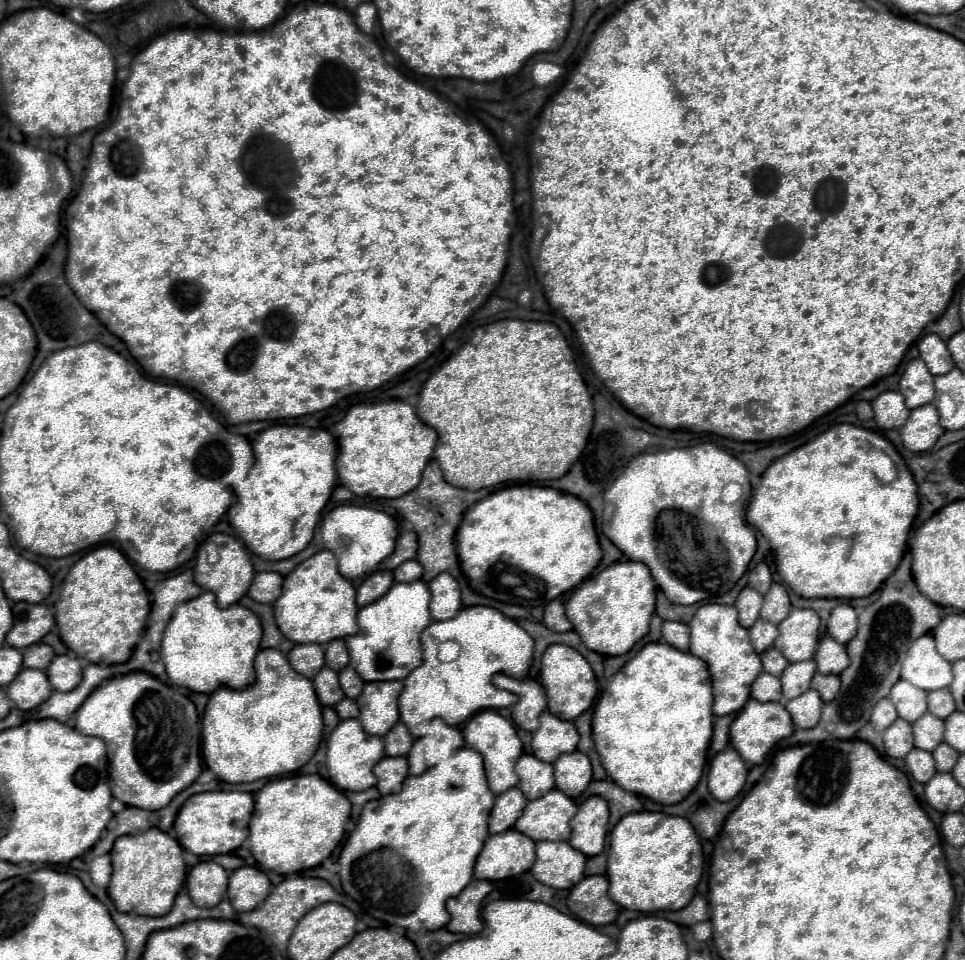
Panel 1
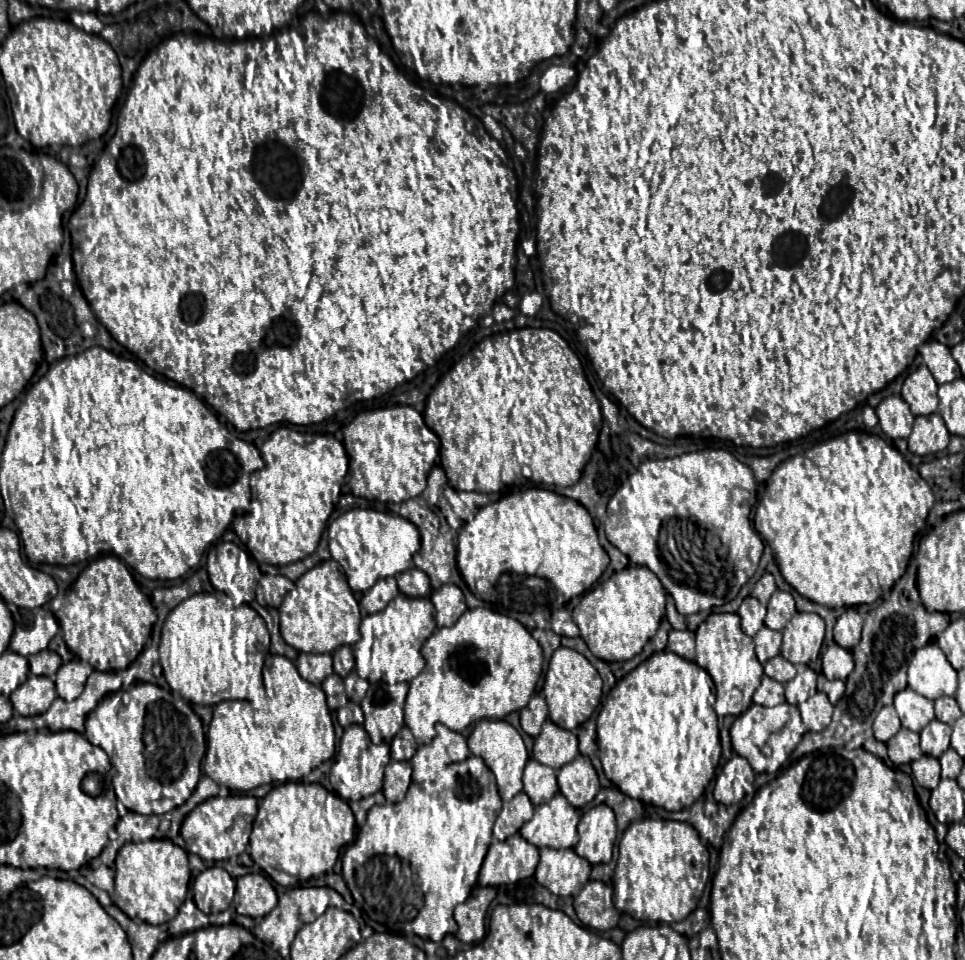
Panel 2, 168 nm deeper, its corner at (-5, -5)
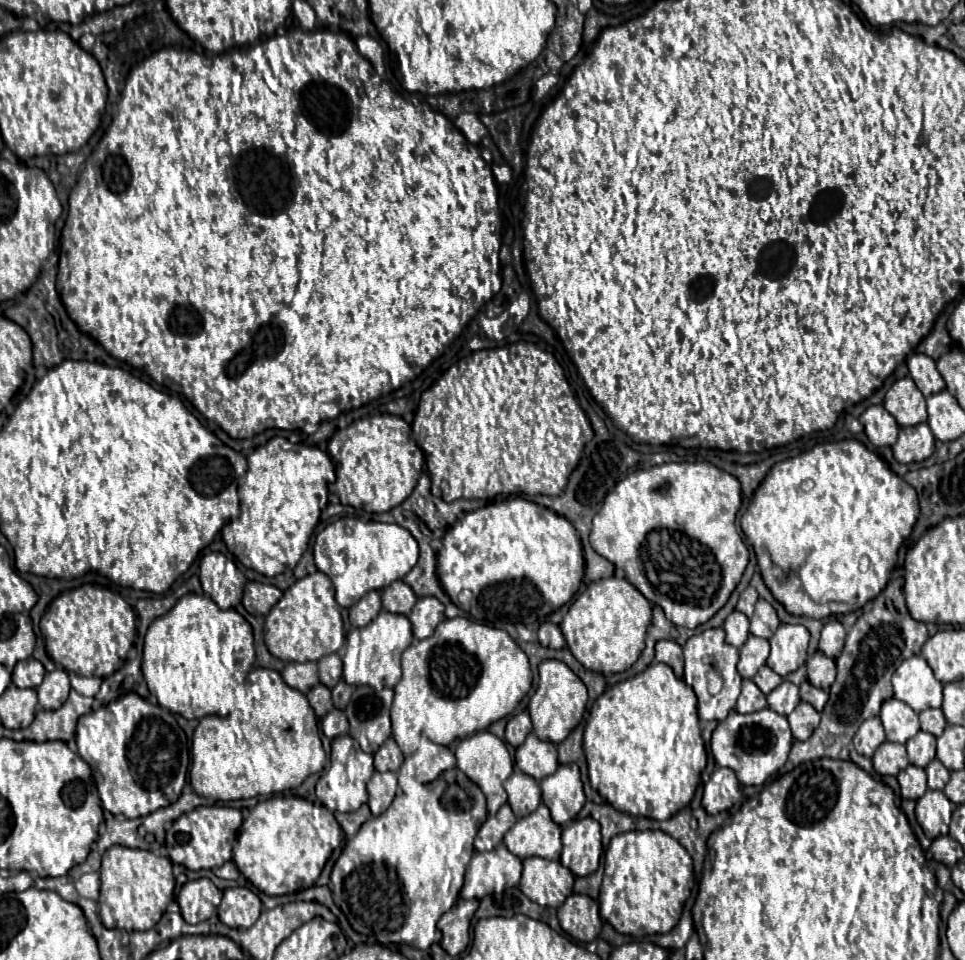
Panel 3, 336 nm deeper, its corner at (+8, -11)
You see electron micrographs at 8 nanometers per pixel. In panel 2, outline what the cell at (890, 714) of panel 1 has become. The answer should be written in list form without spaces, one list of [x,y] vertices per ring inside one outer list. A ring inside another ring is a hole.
[[[884,706],[884,708],[876,714],[872,730],[874,730],[874,738],[880,740],[880,742],[890,740],[890,738],[900,730],[900,720],[898,720],[898,716],[896,716],[894,706]]]

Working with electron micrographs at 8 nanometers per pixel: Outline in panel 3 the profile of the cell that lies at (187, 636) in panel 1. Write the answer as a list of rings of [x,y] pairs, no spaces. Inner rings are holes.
[[[185,594],[167,614],[155,618],[145,634],[145,646],[143,646],[143,662],[141,662],[141,672],[143,672],[143,678],[147,682],[147,688],[149,692],[157,698],[159,706],[175,712],[175,714],[181,714],[183,718],[187,720],[193,720],[193,718],[205,718],[205,716],[211,716],[211,714],[219,714],[221,718],[229,718],[229,724],[241,724],[241,722],[249,722],[251,720],[251,714],[255,710],[255,686],[251,684],[249,680],[249,674],[253,668],[263,668],[253,666],[255,662],[255,648],[253,630],[251,630],[251,624],[237,612],[237,610],[221,610],[219,606],[215,606],[215,602],[211,602],[211,598],[207,598],[205,594]]]

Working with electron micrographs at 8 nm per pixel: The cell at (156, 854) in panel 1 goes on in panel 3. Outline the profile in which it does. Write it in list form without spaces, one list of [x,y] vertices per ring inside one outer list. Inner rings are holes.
[[[111,846],[103,854],[101,864],[101,898],[99,916],[103,926],[117,930],[149,930],[163,916],[167,904],[173,900],[175,878],[171,874],[171,860],[155,856],[147,850],[125,846]]]

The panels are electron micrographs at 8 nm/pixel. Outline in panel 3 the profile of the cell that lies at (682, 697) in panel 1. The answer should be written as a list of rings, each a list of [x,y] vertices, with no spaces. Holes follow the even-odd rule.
[[[661,662],[607,688],[591,706],[583,750],[591,786],[615,810],[653,820],[671,818],[691,802],[707,764],[693,688]]]

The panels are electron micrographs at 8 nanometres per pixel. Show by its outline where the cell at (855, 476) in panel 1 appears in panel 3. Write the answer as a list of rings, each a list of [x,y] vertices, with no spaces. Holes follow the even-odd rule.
[[[841,440],[818,444],[799,456],[775,464],[755,491],[740,525],[755,550],[765,584],[779,580],[775,586],[767,584],[775,600],[793,616],[827,618],[861,608],[883,592],[896,567],[898,550],[911,534],[917,516],[919,504],[915,490],[861,442]]]

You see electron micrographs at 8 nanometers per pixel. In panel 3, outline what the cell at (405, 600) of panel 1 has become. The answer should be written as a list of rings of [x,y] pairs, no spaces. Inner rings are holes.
[[[381,610],[379,616],[363,628],[355,628],[349,632],[345,642],[343,656],[343,678],[351,686],[367,684],[378,692],[383,688],[393,688],[401,678],[401,654],[413,642],[411,622],[401,614],[391,614]]]

